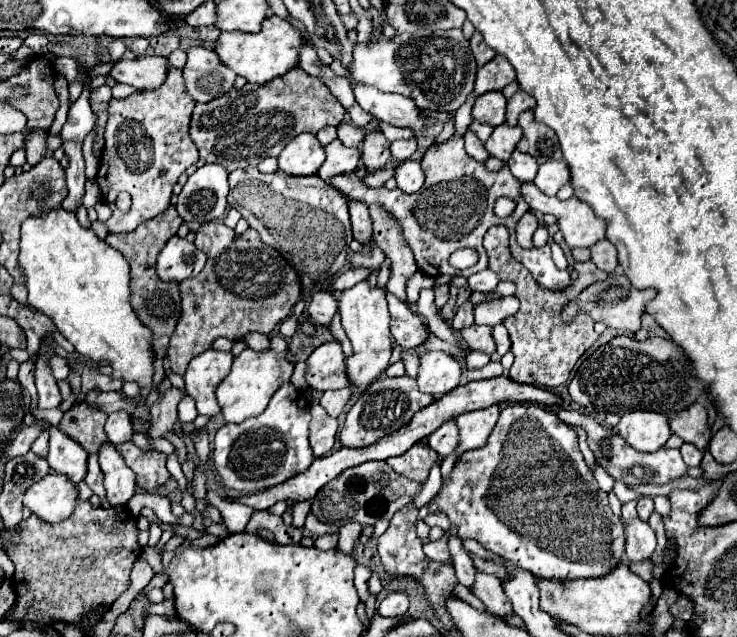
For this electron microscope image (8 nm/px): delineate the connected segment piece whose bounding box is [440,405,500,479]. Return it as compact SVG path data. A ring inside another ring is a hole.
M492 405L482 411L466 411L454 419L458 425L460 441L458 441L458 449L449 458L445 458L441 464L440 470L443 479L448 477L452 471L455 457L460 457L462 453L466 453L470 449L480 449L486 443L488 435L492 433L492 429L498 421L498 413L500 413L500 407Z

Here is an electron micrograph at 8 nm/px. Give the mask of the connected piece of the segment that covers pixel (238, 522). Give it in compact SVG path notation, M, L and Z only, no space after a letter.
M208 491L208 501L210 501L210 505L214 505L222 513L224 525L228 527L230 533L242 533L244 531L246 523L252 517L252 509L250 507L246 507L242 503L226 501L218 493L214 493L214 491Z

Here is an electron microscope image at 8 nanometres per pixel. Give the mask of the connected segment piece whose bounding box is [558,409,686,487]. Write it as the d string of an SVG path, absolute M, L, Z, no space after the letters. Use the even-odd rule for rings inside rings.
M560 409L558 417L568 423L568 425L578 425L586 431L588 435L588 445L596 455L596 463L602 465L606 469L608 475L612 475L614 479L626 483L628 487L636 487L636 485L644 485L644 483L656 483L656 485L664 485L674 481L680 475L686 475L686 463L682 461L682 455L678 449L658 449L654 453L642 453L636 451L634 447L630 447L616 431L610 431L606 427L602 427L596 419L592 419L590 415L584 415L580 411L566 411Z

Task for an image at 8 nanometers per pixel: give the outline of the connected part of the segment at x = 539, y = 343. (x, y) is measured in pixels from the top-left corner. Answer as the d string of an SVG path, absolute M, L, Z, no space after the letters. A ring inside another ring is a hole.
M494 225L488 229L484 235L484 249L490 259L488 267L496 271L502 281L516 283L516 297L520 299L518 315L504 321L510 333L510 339L512 339L512 353L516 357L514 365L510 367L510 379L536 385L536 387L544 387L544 389L566 383L574 363L580 359L580 355L586 349L592 347L592 343L598 339L598 333L594 331L594 323L592 319L588 319L588 315L580 315L576 323L570 323L568 327L564 327L564 323L560 323L560 307L564 307L568 299L576 299L576 295L580 295L580 291L588 283L594 283L596 279L604 279L606 273L600 271L592 261L576 263L578 279L572 281L572 285L566 291L554 293L550 289L542 289L534 281L530 271L524 269L522 263L512 259L510 249L508 249L508 229L504 225Z

